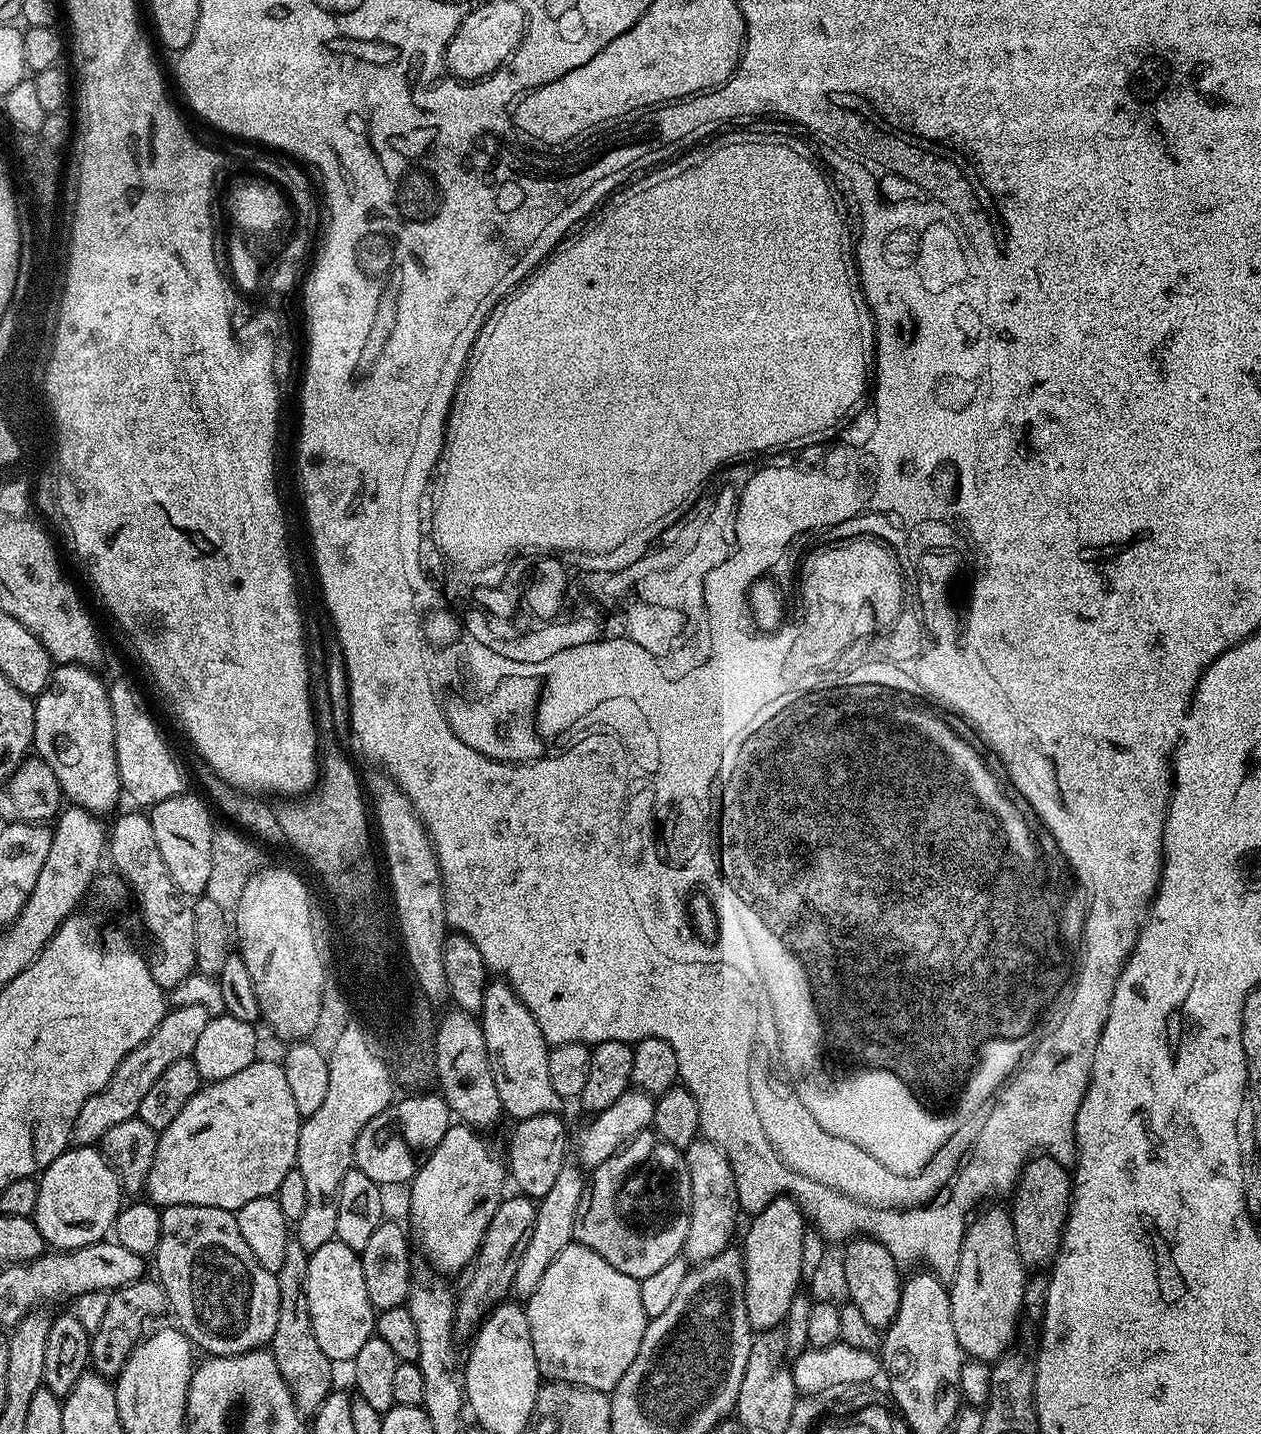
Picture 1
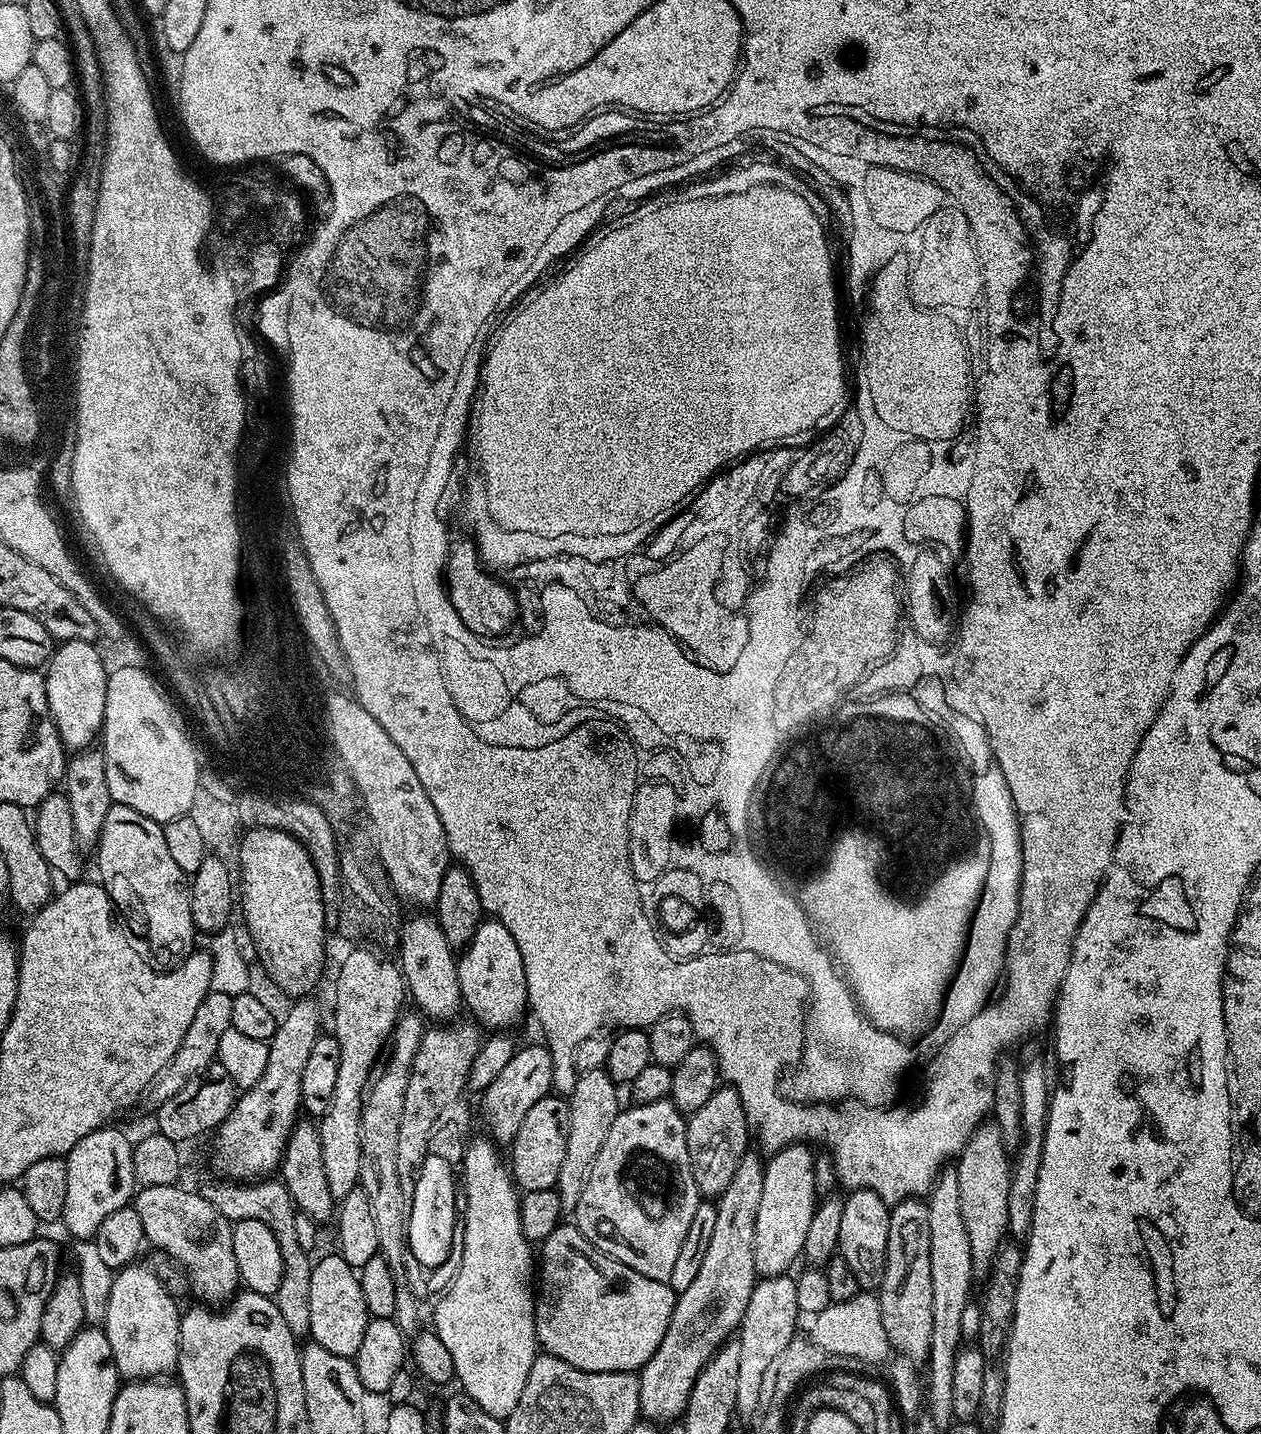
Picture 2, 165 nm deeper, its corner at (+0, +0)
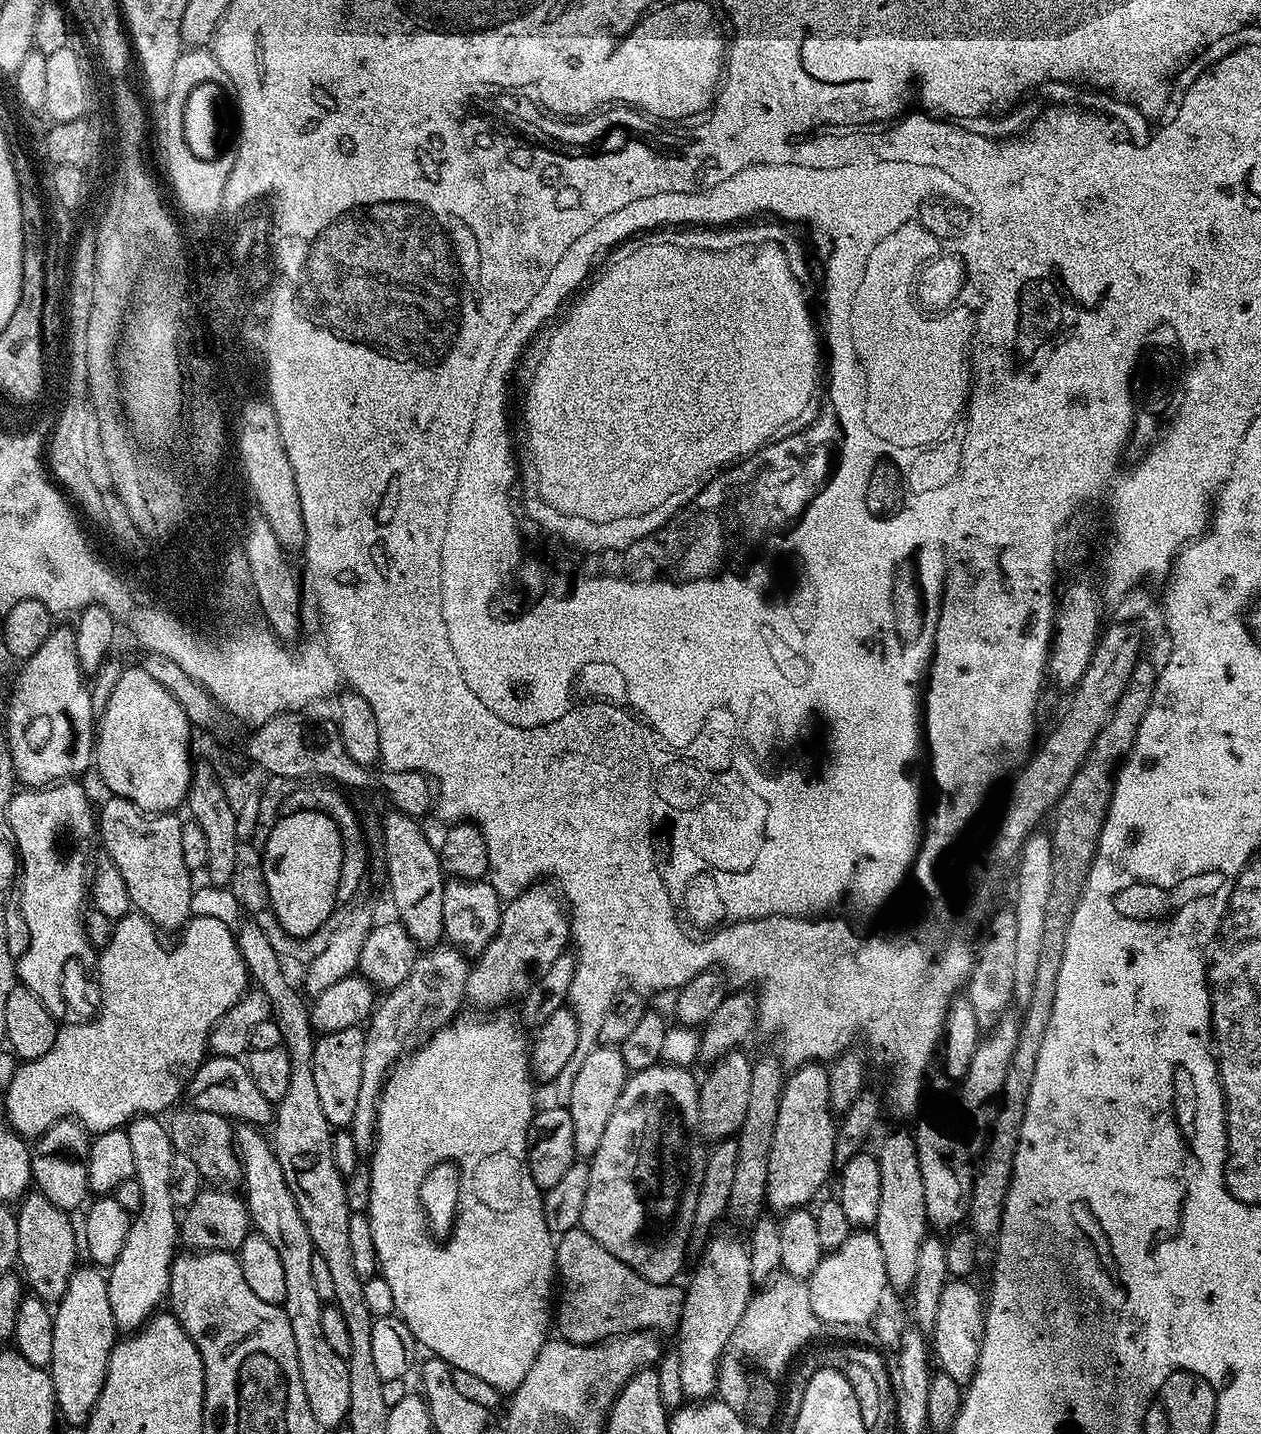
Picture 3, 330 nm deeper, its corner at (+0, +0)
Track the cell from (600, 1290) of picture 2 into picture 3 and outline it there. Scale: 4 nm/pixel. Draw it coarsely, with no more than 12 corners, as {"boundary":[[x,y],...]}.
{"boundary":[[583,1227],[556,1240],[554,1324],[571,1344],[675,1333],[685,1289]]}

